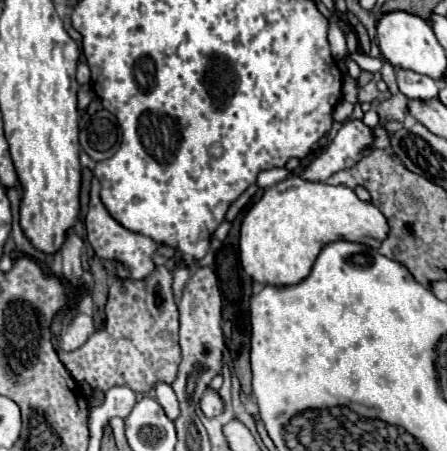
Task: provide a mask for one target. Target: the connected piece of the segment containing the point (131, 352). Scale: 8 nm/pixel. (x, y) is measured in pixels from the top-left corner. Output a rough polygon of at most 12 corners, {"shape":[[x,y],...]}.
{"shape":[[113,277],[77,383],[147,393],[181,361],[173,277]]}

